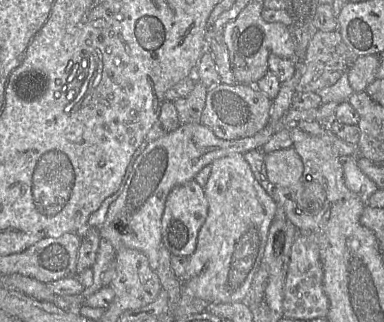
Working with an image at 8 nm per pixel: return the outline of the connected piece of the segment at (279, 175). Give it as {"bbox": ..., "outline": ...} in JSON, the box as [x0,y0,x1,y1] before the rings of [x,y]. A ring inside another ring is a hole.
{"bbox":[265,147,303,187],"outline":[[[293,147],[265,155],[265,164],[268,179],[274,187],[292,187],[303,176],[302,159]]]}

